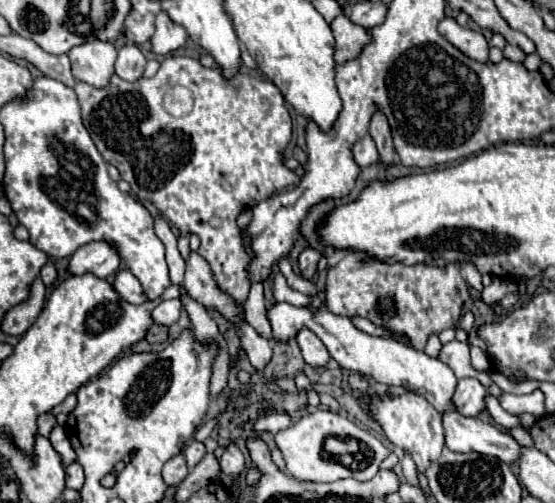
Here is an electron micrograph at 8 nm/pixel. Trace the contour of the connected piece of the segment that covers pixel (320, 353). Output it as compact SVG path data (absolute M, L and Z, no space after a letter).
M303 329L297 333L297 343L301 347L301 353L303 353L303 359L305 363L309 363L311 367L317 367L317 369L325 369L331 355L329 351L325 349L323 341L309 329Z

